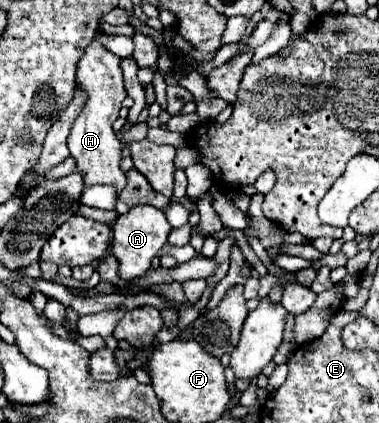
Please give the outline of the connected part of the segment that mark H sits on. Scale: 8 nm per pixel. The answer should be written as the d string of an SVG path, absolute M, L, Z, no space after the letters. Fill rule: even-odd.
M96 39L86 47L84 57L78 63L76 81L84 91L88 93L88 101L74 121L70 135L68 135L68 149L70 157L76 161L76 171L80 171L84 177L84 185L112 185L116 187L116 193L120 193L126 185L126 175L120 169L122 159L122 143L116 139L116 133L112 129L112 123L118 119L118 111L122 107L122 99L126 97L124 85L122 85L122 71L120 71L120 57L104 49Z

